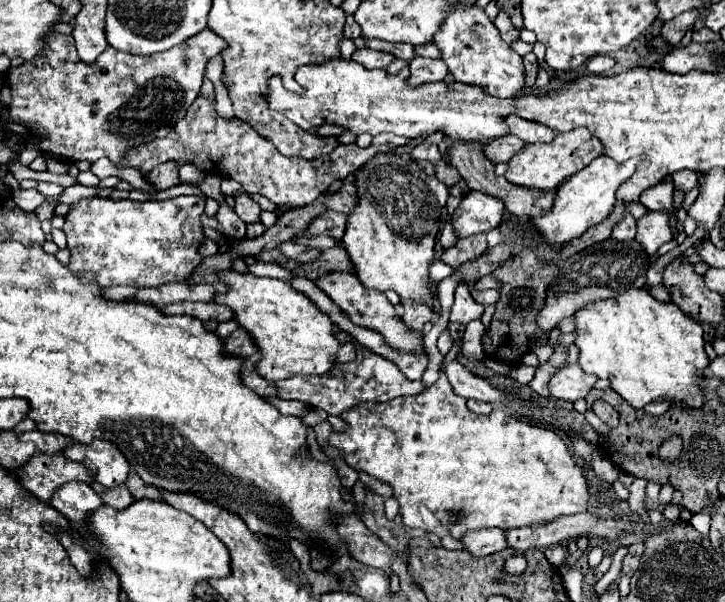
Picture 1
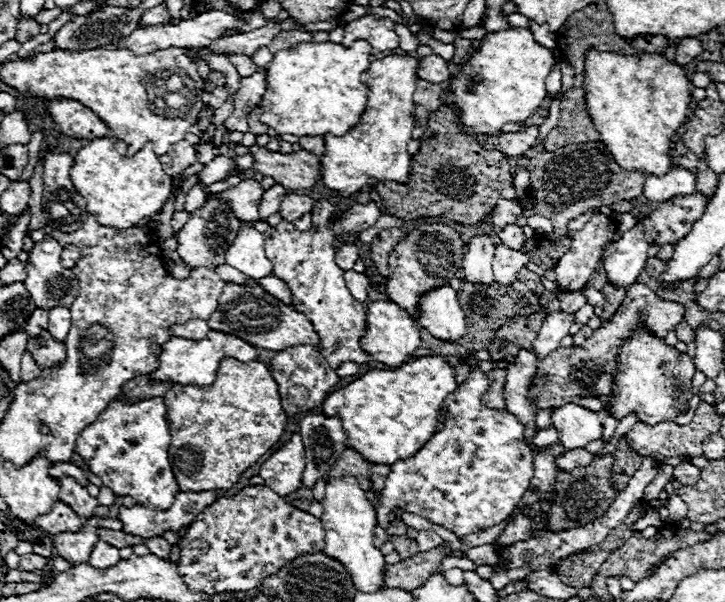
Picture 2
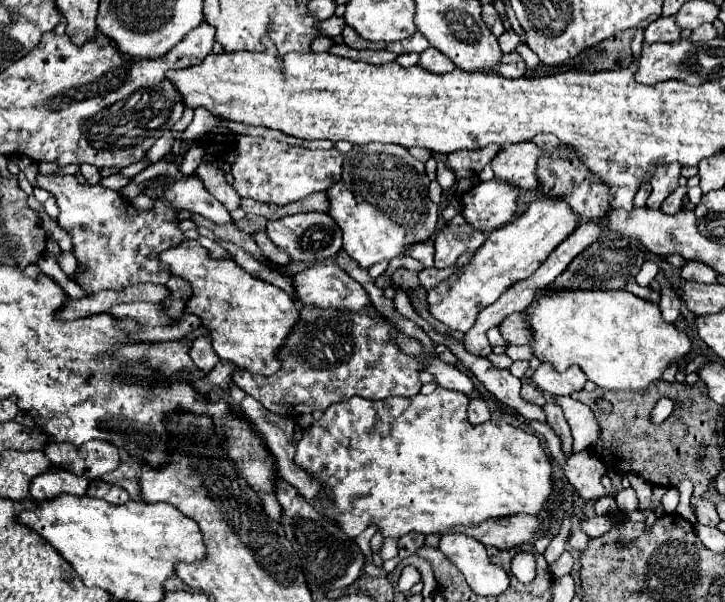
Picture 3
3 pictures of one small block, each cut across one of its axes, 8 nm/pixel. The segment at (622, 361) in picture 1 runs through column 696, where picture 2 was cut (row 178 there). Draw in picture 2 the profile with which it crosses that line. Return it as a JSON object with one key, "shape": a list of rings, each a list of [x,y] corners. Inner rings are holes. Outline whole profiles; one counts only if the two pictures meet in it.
{"shape":[[[386,56],[382,60],[374,60],[370,70],[362,76],[368,82],[368,104],[360,118],[360,122],[344,136],[324,136],[324,156],[322,164],[322,182],[340,192],[342,196],[352,196],[360,188],[368,186],[372,180],[394,180],[406,182],[410,172],[412,156],[406,150],[408,140],[412,138],[416,116],[412,114],[416,104],[412,100],[418,82],[420,60],[414,56]]]}

